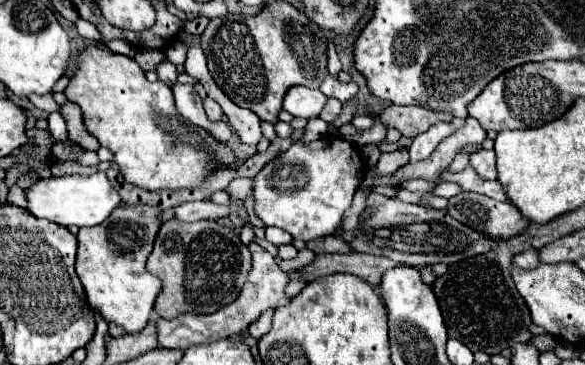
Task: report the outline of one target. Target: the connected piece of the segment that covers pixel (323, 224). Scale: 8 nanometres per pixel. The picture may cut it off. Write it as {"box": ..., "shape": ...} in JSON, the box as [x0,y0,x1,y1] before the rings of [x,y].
{"box":[255,134,365,242],"shape":[[[337,134],[315,142],[295,142],[255,174],[255,214],[265,226],[277,226],[303,242],[329,236],[339,228],[365,172],[359,150]]]}

